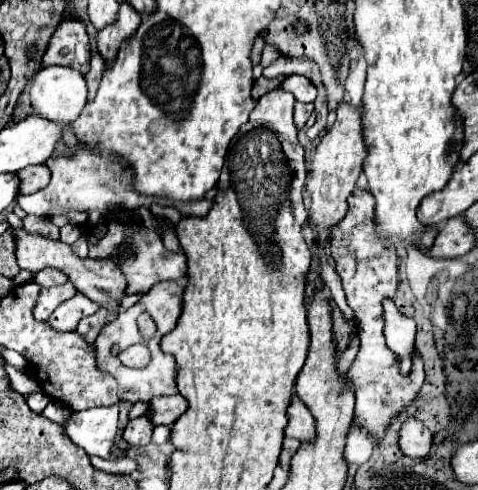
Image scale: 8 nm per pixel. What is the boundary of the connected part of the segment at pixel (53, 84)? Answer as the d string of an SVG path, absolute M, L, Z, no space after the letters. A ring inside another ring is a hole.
M42 67L32 79L32 87L30 87L30 99L32 99L34 113L38 113L44 119L58 121L63 126L62 139L72 154L76 151L77 139L69 126L82 113L86 105L86 93L88 91L86 91L84 75L70 67Z

